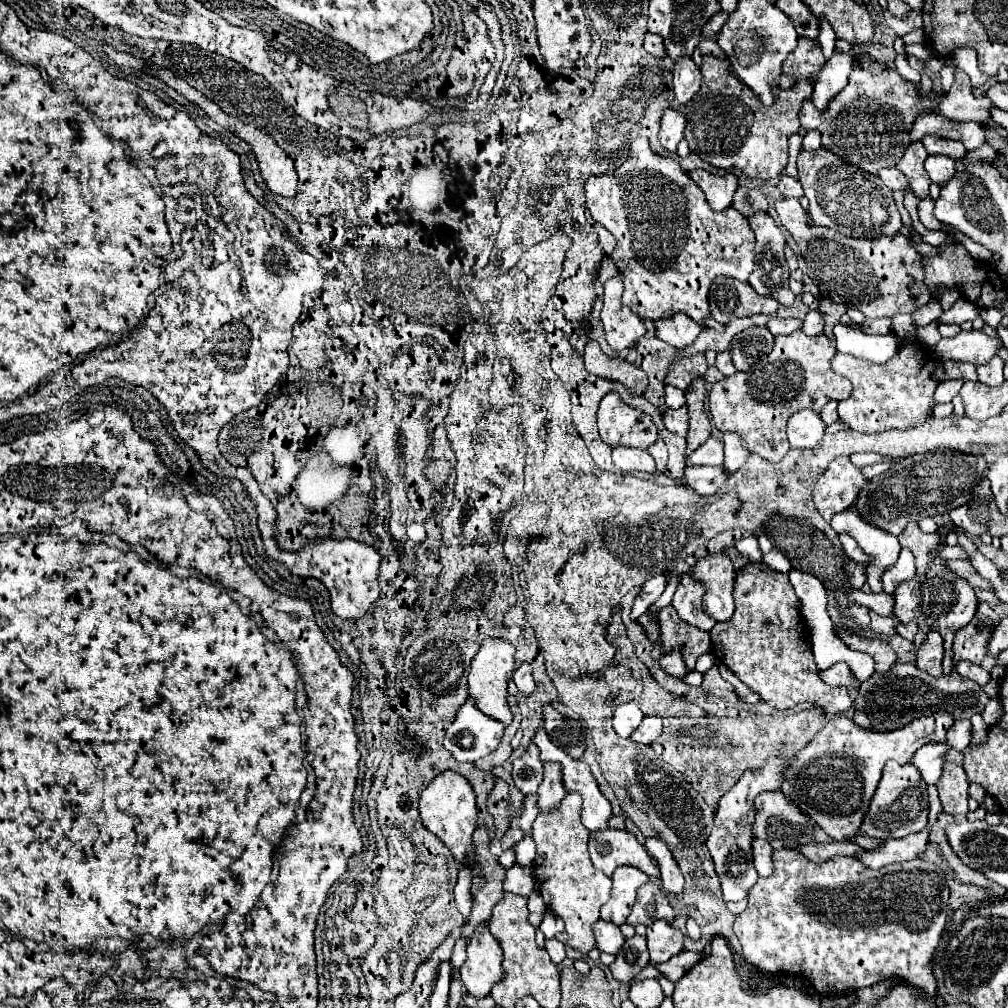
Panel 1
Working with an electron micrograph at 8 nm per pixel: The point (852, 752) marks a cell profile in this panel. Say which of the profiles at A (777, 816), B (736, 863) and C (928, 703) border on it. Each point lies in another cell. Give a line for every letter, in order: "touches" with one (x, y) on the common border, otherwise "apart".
A: touches (797, 806)
B: touches (783, 777)
C: touches (903, 725)

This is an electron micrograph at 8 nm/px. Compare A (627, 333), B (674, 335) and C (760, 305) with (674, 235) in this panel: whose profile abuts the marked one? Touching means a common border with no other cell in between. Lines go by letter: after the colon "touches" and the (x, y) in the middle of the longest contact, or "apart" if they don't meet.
A: touches (626, 304)
B: touches (682, 313)
C: touches (710, 284)

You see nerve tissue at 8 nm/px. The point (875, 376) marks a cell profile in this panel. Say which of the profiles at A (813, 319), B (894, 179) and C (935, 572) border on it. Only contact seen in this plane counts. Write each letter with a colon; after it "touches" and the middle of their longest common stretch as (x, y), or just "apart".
A: apart
B: apart
C: apart

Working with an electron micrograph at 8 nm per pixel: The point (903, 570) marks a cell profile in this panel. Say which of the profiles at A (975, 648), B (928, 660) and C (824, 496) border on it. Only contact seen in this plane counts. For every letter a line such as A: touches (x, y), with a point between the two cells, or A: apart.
A: apart
B: apart
C: apart

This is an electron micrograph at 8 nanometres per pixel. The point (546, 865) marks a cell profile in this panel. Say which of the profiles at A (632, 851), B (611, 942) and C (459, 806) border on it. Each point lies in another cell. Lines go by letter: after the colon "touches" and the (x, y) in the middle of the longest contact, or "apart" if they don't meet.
A: touches (591, 859)
B: touches (593, 932)
C: apart

